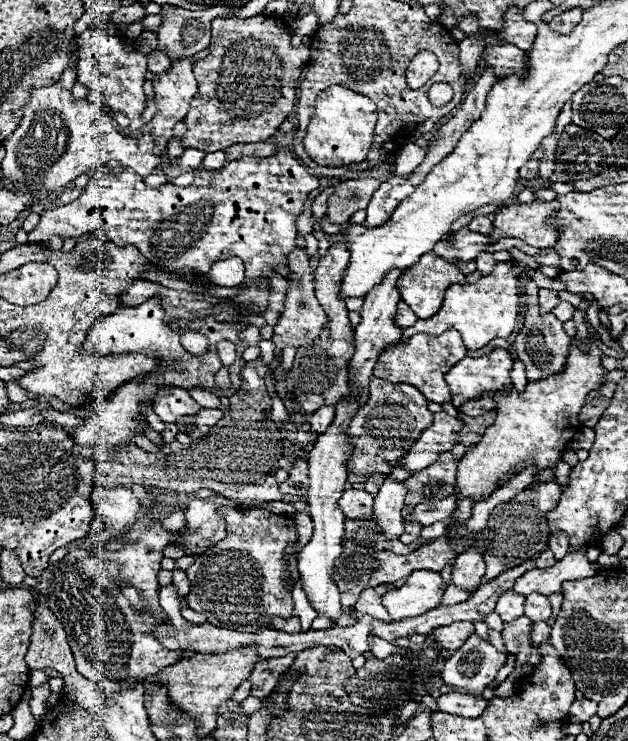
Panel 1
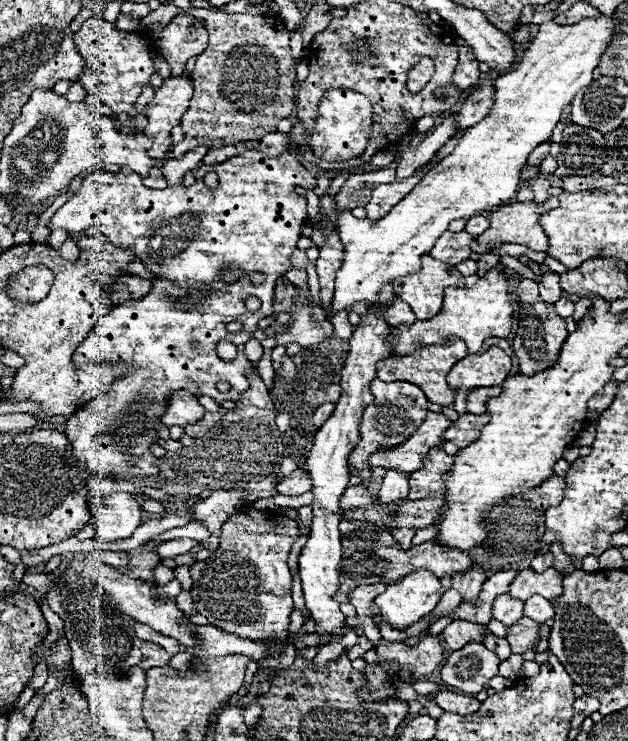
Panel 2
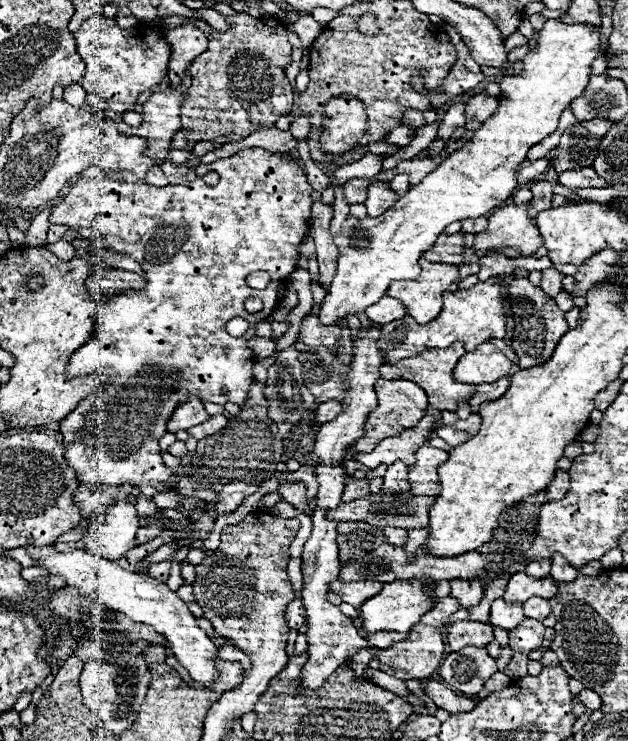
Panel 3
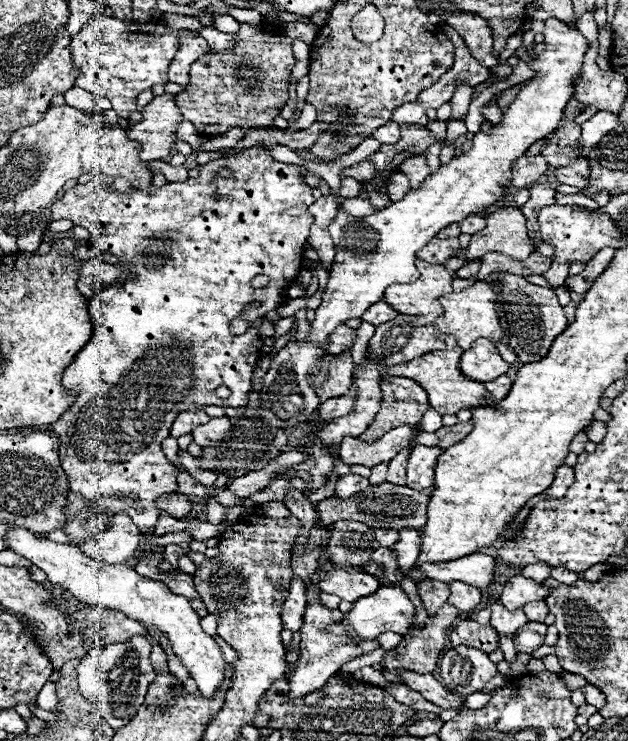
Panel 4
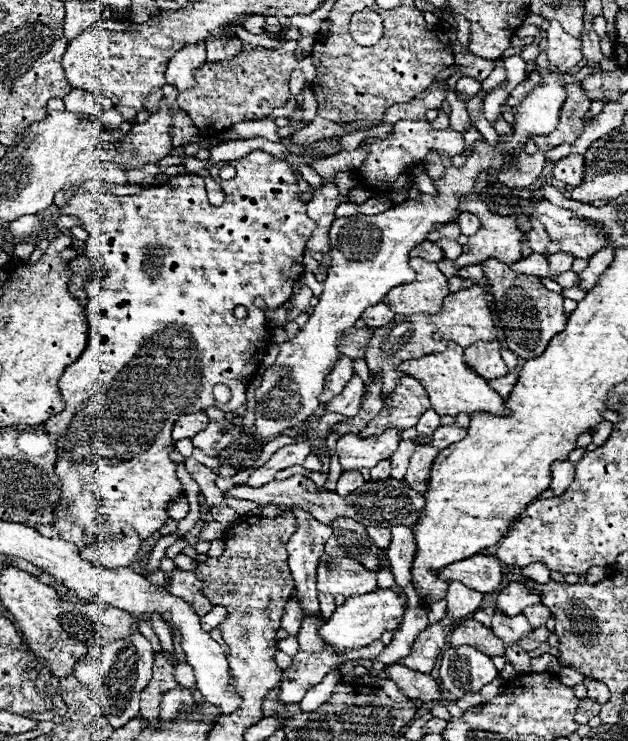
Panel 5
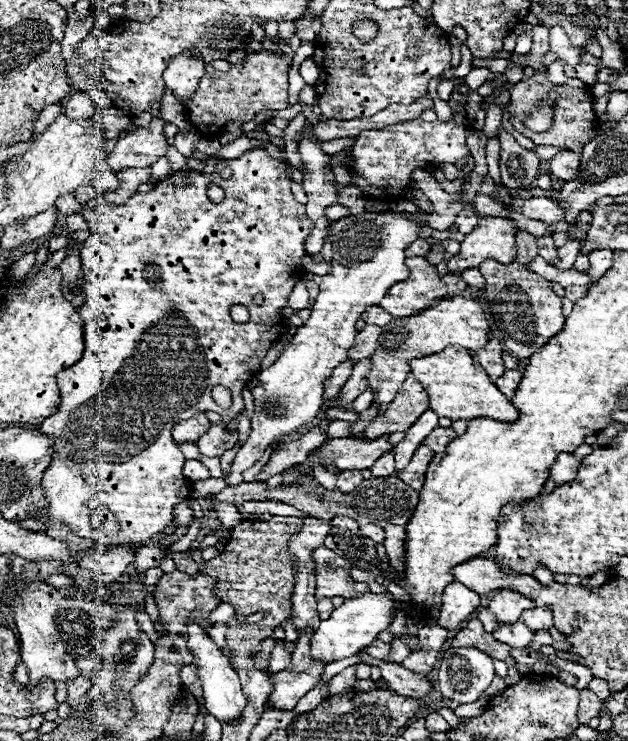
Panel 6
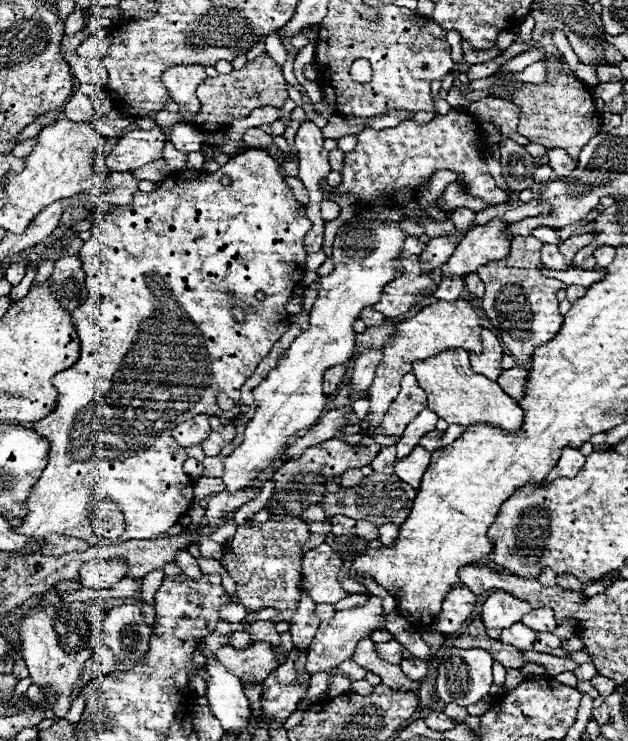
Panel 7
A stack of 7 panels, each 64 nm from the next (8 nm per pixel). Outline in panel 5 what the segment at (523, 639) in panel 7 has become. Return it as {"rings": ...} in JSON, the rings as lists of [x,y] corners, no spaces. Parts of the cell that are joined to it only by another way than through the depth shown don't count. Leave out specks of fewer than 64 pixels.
{"rings":[[[494,612],[492,618],[492,630],[494,634],[504,640],[506,644],[516,644],[522,636],[530,634],[530,624],[526,624],[526,616],[502,616],[502,612]]]}

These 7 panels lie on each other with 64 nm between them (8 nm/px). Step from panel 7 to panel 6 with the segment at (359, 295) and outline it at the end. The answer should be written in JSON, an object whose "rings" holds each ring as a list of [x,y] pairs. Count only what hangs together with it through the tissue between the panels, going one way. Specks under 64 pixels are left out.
{"rings":[[[362,212],[340,218],[332,224],[332,270],[322,276],[320,294],[312,304],[312,314],[306,324],[296,330],[290,346],[282,350],[278,360],[260,372],[260,384],[252,388],[252,430],[230,466],[230,474],[226,476],[230,486],[242,482],[242,472],[254,466],[270,444],[284,442],[284,436],[318,416],[324,404],[324,380],[338,364],[348,360],[348,348],[354,344],[356,320],[360,320],[364,308],[380,304],[382,296],[386,296],[386,288],[410,276],[410,270],[404,264],[404,250],[420,238],[420,228],[426,224],[428,222],[422,218],[410,218],[394,212]]]}

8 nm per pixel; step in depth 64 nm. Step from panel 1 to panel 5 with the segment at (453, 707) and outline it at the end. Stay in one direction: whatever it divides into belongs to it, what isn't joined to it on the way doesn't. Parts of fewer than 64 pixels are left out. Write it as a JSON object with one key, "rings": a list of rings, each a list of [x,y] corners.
{"rings":[[[392,664],[384,670],[392,682],[398,684],[398,688],[408,698],[418,698],[422,702],[436,702],[446,700],[446,694],[440,690],[438,682],[430,674],[422,674],[416,670],[410,670],[402,664]]]}

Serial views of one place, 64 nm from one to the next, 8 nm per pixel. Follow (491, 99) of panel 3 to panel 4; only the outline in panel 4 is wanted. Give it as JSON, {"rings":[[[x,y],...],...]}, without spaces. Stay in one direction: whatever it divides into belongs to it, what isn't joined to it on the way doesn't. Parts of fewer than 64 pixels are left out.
{"rings":[[[488,102],[488,104],[482,108],[482,116],[484,116],[484,120],[488,120],[488,122],[498,122],[500,116],[502,116],[502,110],[500,110],[494,102]]]}

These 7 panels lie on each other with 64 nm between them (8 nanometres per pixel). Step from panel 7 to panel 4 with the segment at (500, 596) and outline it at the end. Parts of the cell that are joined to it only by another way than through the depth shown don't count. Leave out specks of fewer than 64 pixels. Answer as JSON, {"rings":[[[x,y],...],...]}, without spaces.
{"rings":[[[516,574],[504,586],[504,590],[500,594],[500,602],[508,610],[516,610],[516,608],[526,606],[532,600],[544,600],[546,596],[550,596],[550,588],[546,584],[526,578],[522,574]]]}

